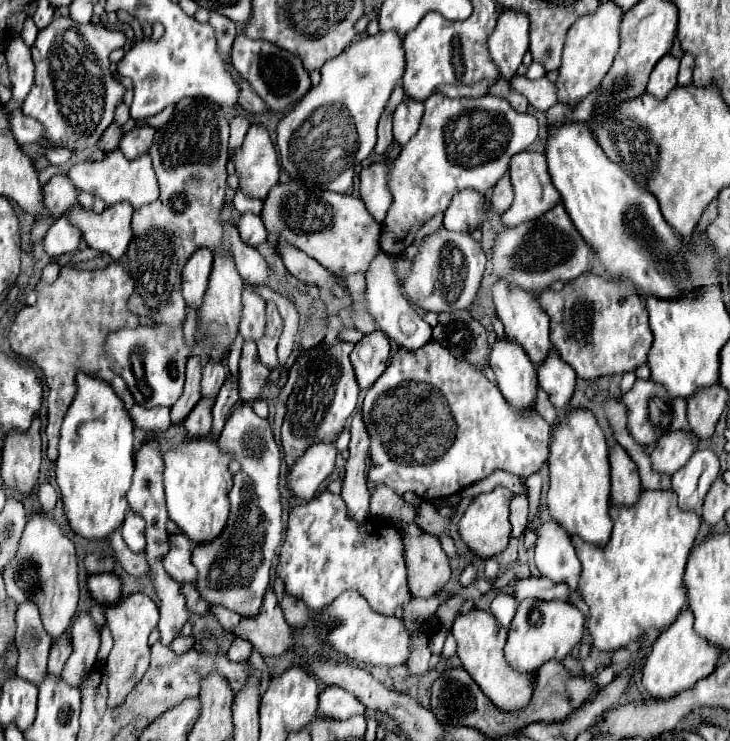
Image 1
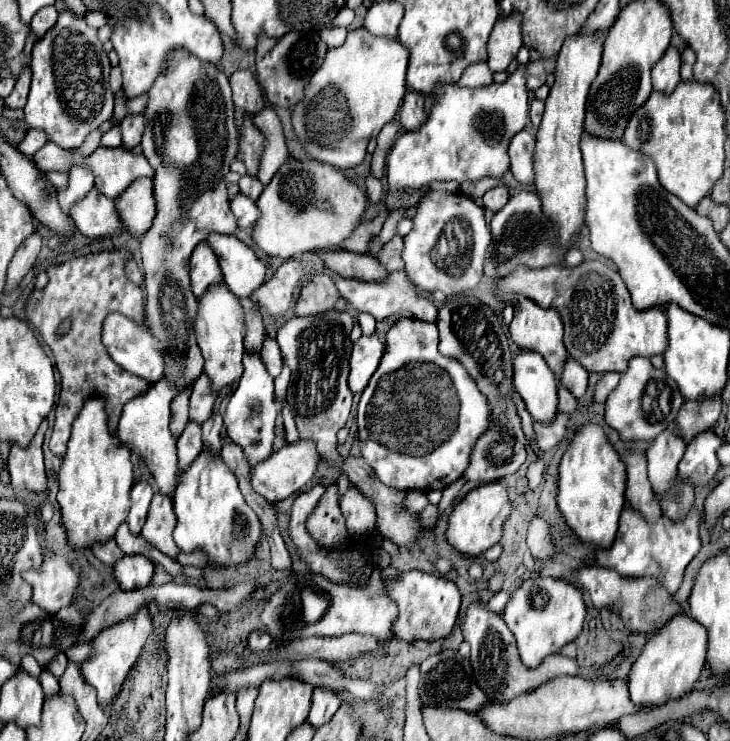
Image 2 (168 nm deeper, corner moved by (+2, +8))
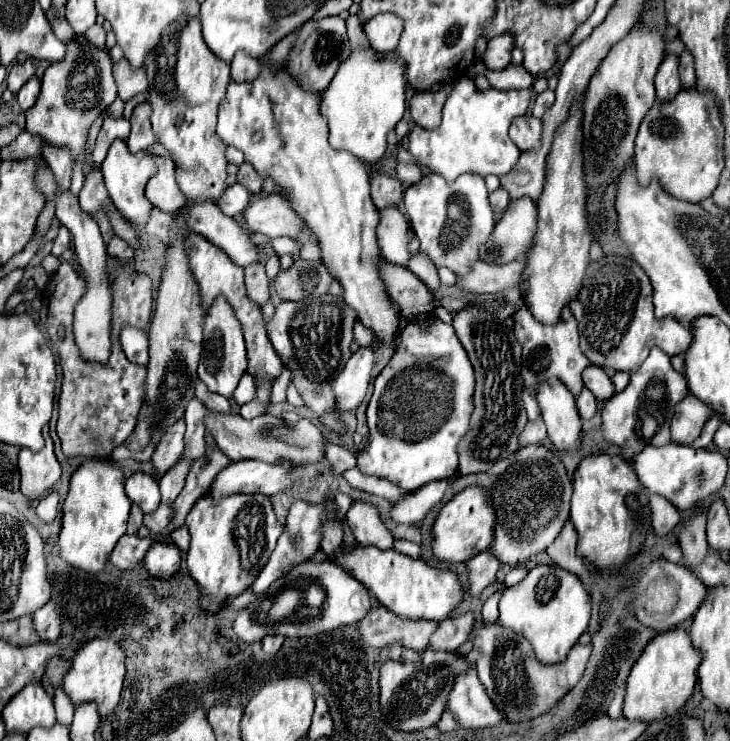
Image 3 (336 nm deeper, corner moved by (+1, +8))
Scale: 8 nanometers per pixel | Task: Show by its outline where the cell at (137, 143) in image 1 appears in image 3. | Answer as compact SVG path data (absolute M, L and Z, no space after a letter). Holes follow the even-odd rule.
M141 103L133 109L131 115L131 135L127 139L129 151L137 153L137 151L145 151L149 145L155 143L151 125L149 125L149 103Z

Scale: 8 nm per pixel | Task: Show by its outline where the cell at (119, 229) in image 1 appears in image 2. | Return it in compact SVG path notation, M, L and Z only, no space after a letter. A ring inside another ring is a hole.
M152 177L136 179L122 195L116 199L116 207L128 233L140 237L144 235L156 217L156 201L152 197Z

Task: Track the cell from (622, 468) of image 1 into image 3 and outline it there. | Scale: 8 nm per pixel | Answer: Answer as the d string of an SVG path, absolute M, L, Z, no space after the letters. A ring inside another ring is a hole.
M649 495L649 509L651 509L651 527L659 537L673 531L675 525L679 523L677 507L669 505L669 501L665 501L659 495Z

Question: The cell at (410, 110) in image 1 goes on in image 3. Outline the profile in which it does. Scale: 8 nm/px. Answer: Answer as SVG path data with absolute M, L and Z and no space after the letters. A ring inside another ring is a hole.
M421 91L415 93L409 103L411 121L423 129L433 129L437 123L441 123L441 109L445 101L443 91Z

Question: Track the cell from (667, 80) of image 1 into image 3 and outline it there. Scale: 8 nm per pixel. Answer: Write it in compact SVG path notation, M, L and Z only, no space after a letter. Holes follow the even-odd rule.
M667 55L663 59L663 63L655 75L655 89L657 89L657 99L661 99L661 101L671 101L681 91L677 55Z

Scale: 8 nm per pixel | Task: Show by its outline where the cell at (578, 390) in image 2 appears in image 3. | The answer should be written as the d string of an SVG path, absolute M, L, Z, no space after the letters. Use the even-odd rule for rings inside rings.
M589 365L583 371L583 383L599 401L607 401L613 395L613 383L611 383L611 379L605 375L605 371L601 367Z

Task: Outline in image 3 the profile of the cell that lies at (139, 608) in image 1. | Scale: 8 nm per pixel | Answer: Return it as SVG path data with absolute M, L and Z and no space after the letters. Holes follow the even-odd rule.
M91 639L75 653L75 657L71 661L71 669L65 675L63 687L73 703L95 701L99 705L101 717L105 717L115 711L115 707L121 699L123 679L125 679L125 651L123 651L123 647L111 639Z

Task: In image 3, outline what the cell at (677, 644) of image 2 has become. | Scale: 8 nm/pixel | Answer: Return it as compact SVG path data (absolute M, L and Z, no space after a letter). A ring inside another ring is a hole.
M683 627L653 637L629 673L623 715L641 717L643 721L675 715L677 709L691 697L695 689L697 667L701 665L701 657L703 653L693 647L689 631Z

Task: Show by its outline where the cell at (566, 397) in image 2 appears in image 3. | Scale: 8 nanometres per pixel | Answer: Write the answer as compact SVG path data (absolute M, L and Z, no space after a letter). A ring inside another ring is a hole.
M581 389L581 393L577 395L577 409L583 419L591 419L595 415L597 399L593 397L593 393L589 393L589 389Z

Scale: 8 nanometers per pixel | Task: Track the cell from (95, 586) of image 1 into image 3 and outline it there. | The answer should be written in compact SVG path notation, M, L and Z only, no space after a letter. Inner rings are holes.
M155 543L143 557L147 573L157 579L171 579L177 573L179 563L181 563L181 551L177 549L177 545Z

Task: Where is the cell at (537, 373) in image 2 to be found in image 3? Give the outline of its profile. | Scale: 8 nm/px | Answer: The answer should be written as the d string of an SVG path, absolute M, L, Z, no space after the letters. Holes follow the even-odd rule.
M557 379L539 383L535 399L539 403L551 443L557 449L577 449L581 419L575 407L575 397L565 389L565 385L561 385Z

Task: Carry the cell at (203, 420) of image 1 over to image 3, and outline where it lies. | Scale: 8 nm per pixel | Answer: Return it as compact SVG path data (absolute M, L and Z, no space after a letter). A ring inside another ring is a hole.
M181 457L161 479L159 479L159 489L161 489L161 497L163 501L169 501L173 503L179 495L179 491L183 489L185 485L185 479L187 479L187 473L191 469L191 461Z

